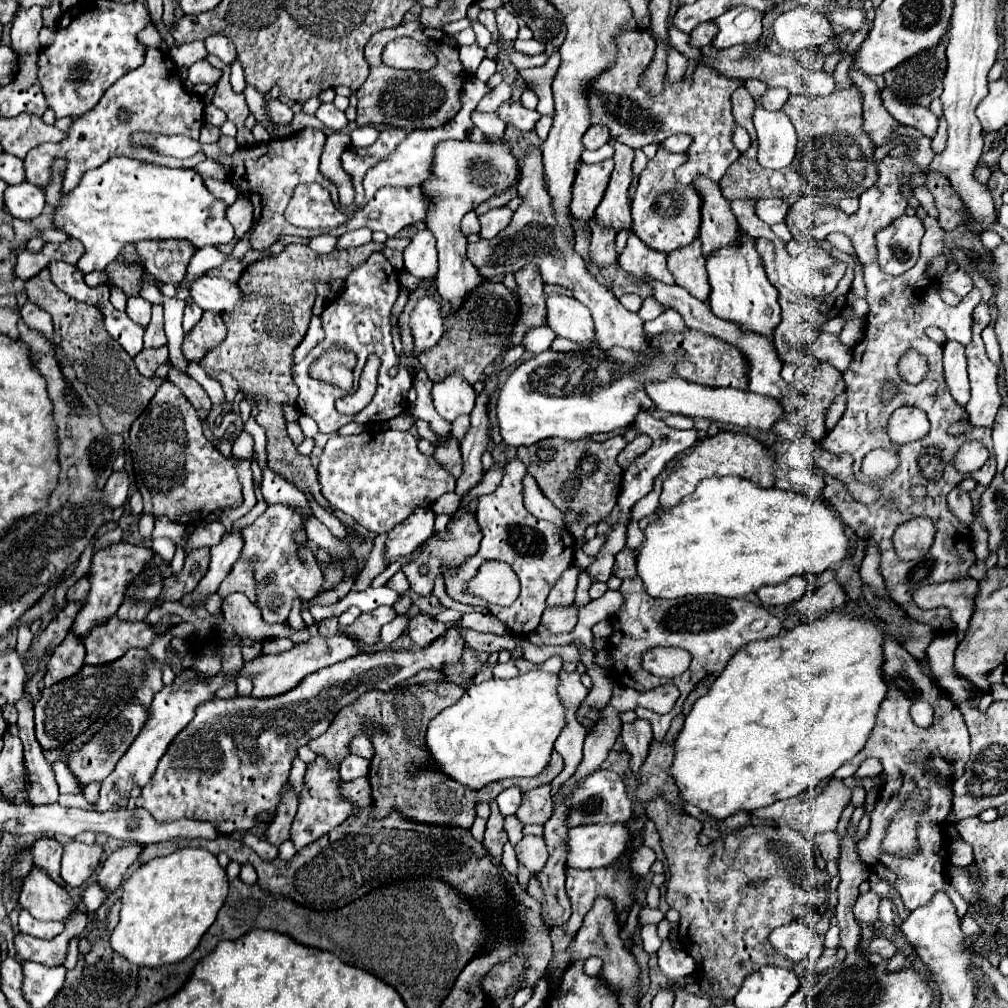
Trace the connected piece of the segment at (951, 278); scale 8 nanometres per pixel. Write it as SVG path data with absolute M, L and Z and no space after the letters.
M958 268L956 272L952 272L952 274L948 274L948 272L944 272L942 276L940 276L940 282L942 282L942 288L948 288L948 290L952 290L956 296L966 296L972 288L974 288L974 284L972 284L972 278L968 276L968 272L964 270L964 268Z

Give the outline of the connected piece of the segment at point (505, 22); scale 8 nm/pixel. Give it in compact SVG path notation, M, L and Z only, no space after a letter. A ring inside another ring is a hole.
M504 8L496 10L496 22L498 22L498 30L506 40L514 40L518 36L518 20L514 14L510 14Z

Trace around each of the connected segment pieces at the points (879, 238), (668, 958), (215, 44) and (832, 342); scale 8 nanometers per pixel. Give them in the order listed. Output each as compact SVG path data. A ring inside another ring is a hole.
M900 216L876 234L878 264L886 274L898 276L910 270L920 254L924 226L918 216Z
M664 940L658 950L658 966L663 974L672 982L678 982L691 975L696 970L696 964L690 954L684 950L672 950L670 942Z
M212 34L210 38L204 40L204 46L210 54L218 56L224 64L230 64L236 58L236 50L232 46L232 40L222 36L222 34Z
M822 332L814 342L810 342L808 352L822 362L830 362L840 372L848 368L852 358L850 350L844 344L840 344L838 334L828 334L828 332Z

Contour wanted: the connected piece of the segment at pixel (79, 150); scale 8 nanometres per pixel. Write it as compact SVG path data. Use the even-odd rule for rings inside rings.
M148 48L146 62L140 68L130 70L120 80L116 80L88 114L78 116L68 128L66 138L62 142L40 144L26 154L24 158L26 180L40 188L46 188L52 176L52 164L56 160L66 160L66 170L62 172L62 194L68 194L68 190L74 190L74 186L80 182L84 172L102 166L104 158L112 158L112 156L142 158L146 162L172 166L172 168L178 168L178 166L194 168L198 162L206 158L204 152L198 152L186 160L162 156L148 146L132 144L132 134L134 132L182 134L182 136L190 136L192 140L198 140L202 126L204 126L204 100L198 94L184 88L180 70L166 52L158 48ZM122 106L132 112L132 118L128 124L118 122L118 110Z

